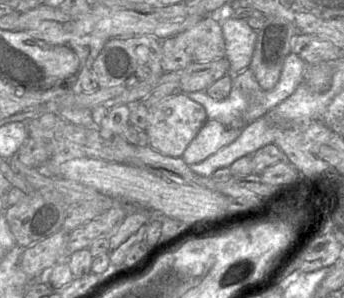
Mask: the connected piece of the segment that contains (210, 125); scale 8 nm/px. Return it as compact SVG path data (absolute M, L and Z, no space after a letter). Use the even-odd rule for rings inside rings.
M207 119L184 151L182 158L189 166L200 163L234 142L239 137L241 129L227 127L219 121Z

